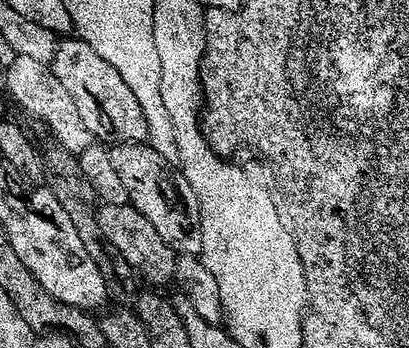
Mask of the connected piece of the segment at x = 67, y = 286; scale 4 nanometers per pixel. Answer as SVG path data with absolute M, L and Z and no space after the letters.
M50 203L50 253L20 253L27 270L62 304L73 305L87 311L96 311L103 301L109 300L108 288L98 271L94 259L82 247L82 239L78 239L78 231L74 231L74 223L70 223L70 215L62 211L62 207Z

